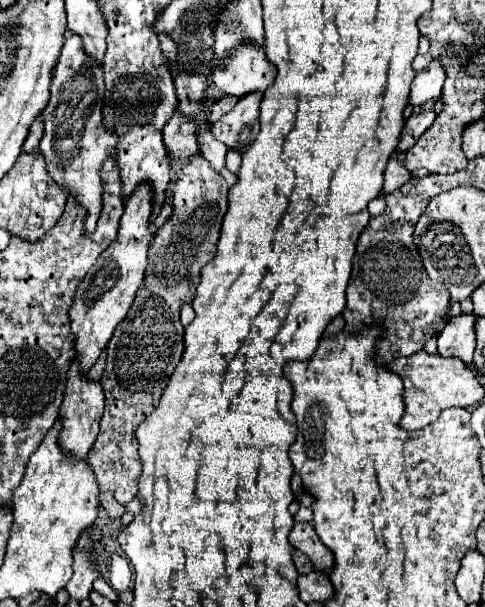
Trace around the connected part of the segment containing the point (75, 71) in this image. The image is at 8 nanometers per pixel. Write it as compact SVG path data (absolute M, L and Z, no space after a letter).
M72 34L64 48L60 62L54 70L52 82L52 98L48 108L44 110L44 136L40 140L40 152L46 158L48 172L52 180L62 186L68 186L68 192L78 198L80 204L88 208L88 218L84 222L86 234L96 226L96 220L102 210L102 186L98 170L114 150L116 150L116 134L108 132L102 124L102 108L104 108L104 72L102 66L92 60L78 34Z

